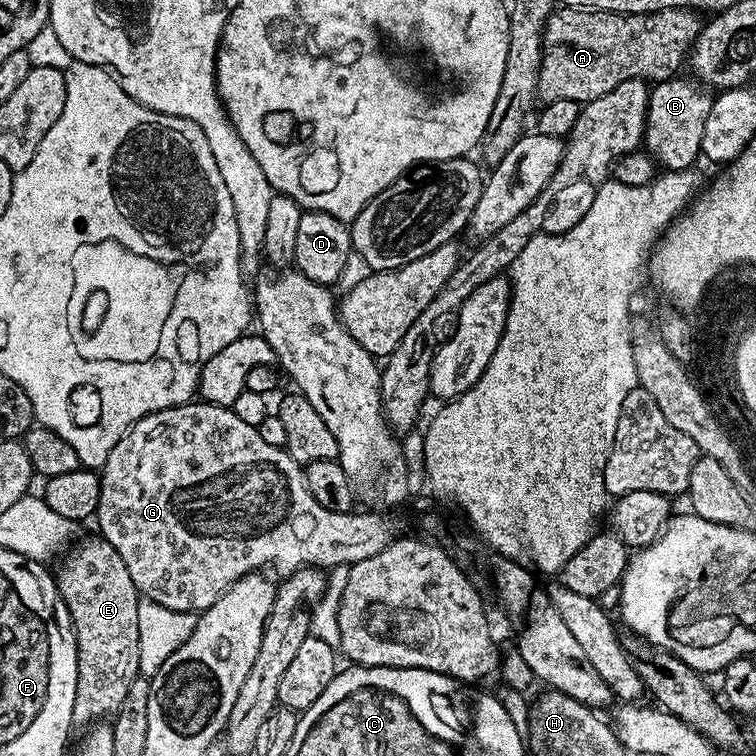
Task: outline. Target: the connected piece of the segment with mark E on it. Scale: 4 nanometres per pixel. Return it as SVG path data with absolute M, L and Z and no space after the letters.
M102 538L95 539L84 540L80 545L77 543L67 553L69 556L65 555L59 561L60 569L55 569L54 572L56 589L60 591L60 597L64 600L72 619L72 633L76 635L78 682L72 711L72 727L76 730L87 730L93 724L119 712L126 694L130 694L130 686L141 675L138 606L142 597L136 591L134 578L130 578L130 570L126 570L126 562L122 562L122 554L118 554L118 550L110 546L110 542Z

